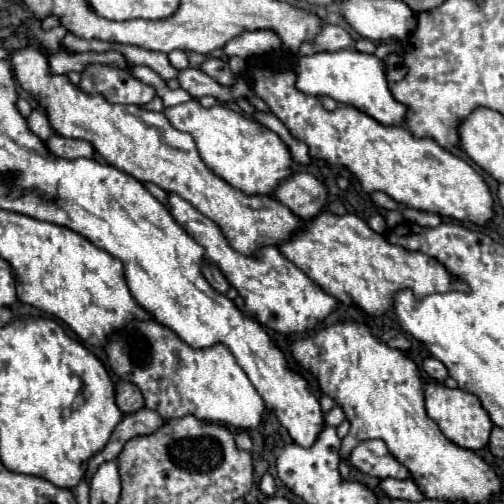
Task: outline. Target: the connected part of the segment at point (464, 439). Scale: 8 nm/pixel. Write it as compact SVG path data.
M429 381L425 383L423 387L423 395L425 395L425 411L427 411L427 417L433 419L441 433L453 441L455 445L459 447L465 447L465 449L471 449L471 451L477 451L481 447L485 447L489 443L489 433L491 433L491 419L487 415L487 411L479 405L479 399L467 391L461 391L461 389L449 389L441 383L435 383L435 381Z

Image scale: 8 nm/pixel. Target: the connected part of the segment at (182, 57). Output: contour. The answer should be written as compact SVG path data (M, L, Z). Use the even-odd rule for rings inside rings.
M172 51L168 54L169 62L175 69L187 69L189 67L189 61L187 61L187 55L185 51Z

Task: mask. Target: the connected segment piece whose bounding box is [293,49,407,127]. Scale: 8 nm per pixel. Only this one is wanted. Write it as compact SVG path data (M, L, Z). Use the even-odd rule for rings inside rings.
M341 49L335 53L315 53L311 57L295 57L293 59L295 73L297 73L297 89L307 95L317 97L331 97L337 103L345 103L357 107L359 111L367 113L381 125L403 125L407 115L407 105L395 101L387 75L385 63L371 53L361 53L355 49Z

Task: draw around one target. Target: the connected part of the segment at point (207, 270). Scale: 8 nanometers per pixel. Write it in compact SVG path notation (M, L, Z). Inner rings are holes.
M203 265L201 267L201 273L203 273L203 277L207 279L207 283L217 291L217 293L227 293L227 289L229 289L229 283L227 283L227 279L223 277L223 273L215 267L215 265Z

